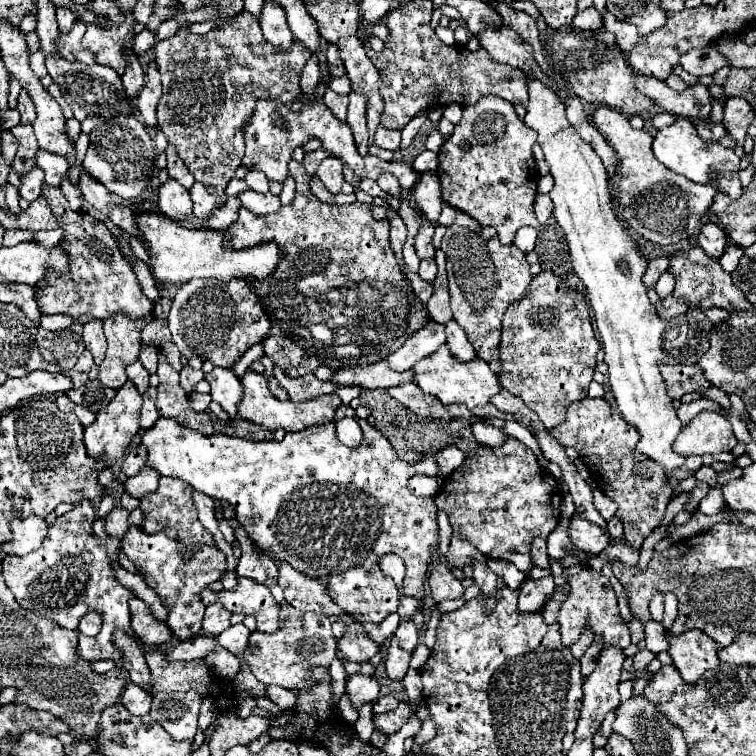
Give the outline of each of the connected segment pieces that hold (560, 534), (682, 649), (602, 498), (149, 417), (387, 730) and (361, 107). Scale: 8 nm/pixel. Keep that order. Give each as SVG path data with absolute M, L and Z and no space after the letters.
M560 520L560 526L548 536L548 554L552 558L564 558L572 540L568 538L568 520Z
M688 630L680 636L666 636L670 642L670 656L686 684L694 684L702 672L718 666L718 644L702 630Z
M594 488L594 506L606 520L610 520L616 514L616 502L598 488Z
M148 388L144 392L144 406L142 406L142 412L140 412L140 428L142 430L148 430L156 424L158 420L158 410L156 410L156 388Z
M400 702L400 706L394 712L388 714L380 714L380 716L372 716L374 726L378 730L382 730L384 734L394 734L398 732L418 710L418 704L410 704L410 702Z
M350 92L350 106L348 106L348 126L352 130L356 148L362 156L368 154L368 128L366 128L366 98L362 92Z

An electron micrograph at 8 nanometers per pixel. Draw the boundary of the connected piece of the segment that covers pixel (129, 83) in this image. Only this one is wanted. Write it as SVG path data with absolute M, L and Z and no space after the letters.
M128 54L128 58L126 58L126 70L122 74L122 82L124 82L124 90L130 98L134 98L142 90L144 68L136 54Z

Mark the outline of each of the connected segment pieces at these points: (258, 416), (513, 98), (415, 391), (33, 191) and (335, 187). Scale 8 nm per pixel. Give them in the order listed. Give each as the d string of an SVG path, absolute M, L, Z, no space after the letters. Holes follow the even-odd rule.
M246 370L244 376L240 378L242 382L242 402L238 404L238 414L258 426L264 426L268 430L272 428L284 428L286 432L300 432L308 426L316 426L316 424L328 424L328 422L334 422L334 412L338 410L338 406L342 404L340 398L336 394L324 394L324 396L318 396L310 402L304 402L304 404L294 404L292 400L278 400L272 396L272 392L268 390L268 382L262 374L256 374L252 370Z
M396 4L390 12L388 12L388 20L386 26L389 30L389 44L385 46L382 52L370 56L370 60L374 62L374 66L380 72L380 96L384 100L384 112L382 112L382 126L390 128L390 130L402 130L418 112L422 110L432 110L432 108L442 108L448 104L460 104L460 106L470 106L476 100L480 100L480 96L486 94L494 94L500 96L512 104L528 104L528 84L526 84L526 74L522 70L514 70L508 64L500 64L496 62L484 48L470 52L466 46L460 44L444 44L434 28L430 26L430 16L426 14L424 4L418 4L422 8L412 8L414 4ZM438 90L438 102L432 102L432 96L436 96Z
M412 380L404 382L400 386L390 386L386 388L386 392L396 398L400 404L404 404L408 410L412 410L414 414L422 416L422 418L452 420L454 418L474 418L474 416L494 416L494 418L502 418L502 420L518 420L518 416L510 416L506 412L500 412L496 406L486 404L484 408L478 410L468 410L463 405L451 405L446 408L442 406L438 400L434 400L434 396L426 396Z
M32 168L26 176L20 178L22 184L20 184L20 198L24 198L26 202L34 202L38 196L40 196L40 188L44 184L42 180L42 170L40 168Z
M330 156L330 158L326 158L326 160L320 164L320 168L318 168L316 176L324 182L324 186L328 188L328 192L338 194L338 192L340 192L340 188L342 188L342 184L344 184L342 160L332 158L332 156Z

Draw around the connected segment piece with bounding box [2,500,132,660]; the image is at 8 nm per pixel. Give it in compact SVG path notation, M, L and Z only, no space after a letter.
M78 502L68 514L56 518L56 522L48 526L48 534L36 552L26 556L4 556L2 576L22 608L34 610L44 618L52 618L62 628L78 630L80 618L84 614L98 612L102 616L102 630L94 638L80 634L76 652L84 660L120 660L122 654L114 648L112 634L116 628L132 634L128 610L130 592L126 592L126 588L114 580L114 572L110 572L108 564L110 556L118 560L120 540L100 540L94 536L94 520L96 512L90 508L90 502Z

